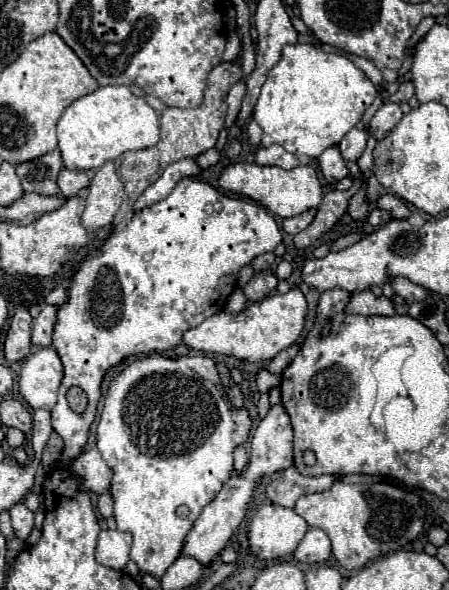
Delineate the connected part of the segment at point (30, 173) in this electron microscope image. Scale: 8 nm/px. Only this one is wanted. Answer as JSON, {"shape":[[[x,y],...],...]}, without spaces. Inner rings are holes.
{"shape":[[[54,150],[54,152],[40,156],[40,158],[18,164],[16,174],[18,174],[22,188],[26,192],[54,196],[54,194],[60,194],[60,190],[56,186],[56,176],[60,172],[60,166],[62,166],[60,150]]]}

